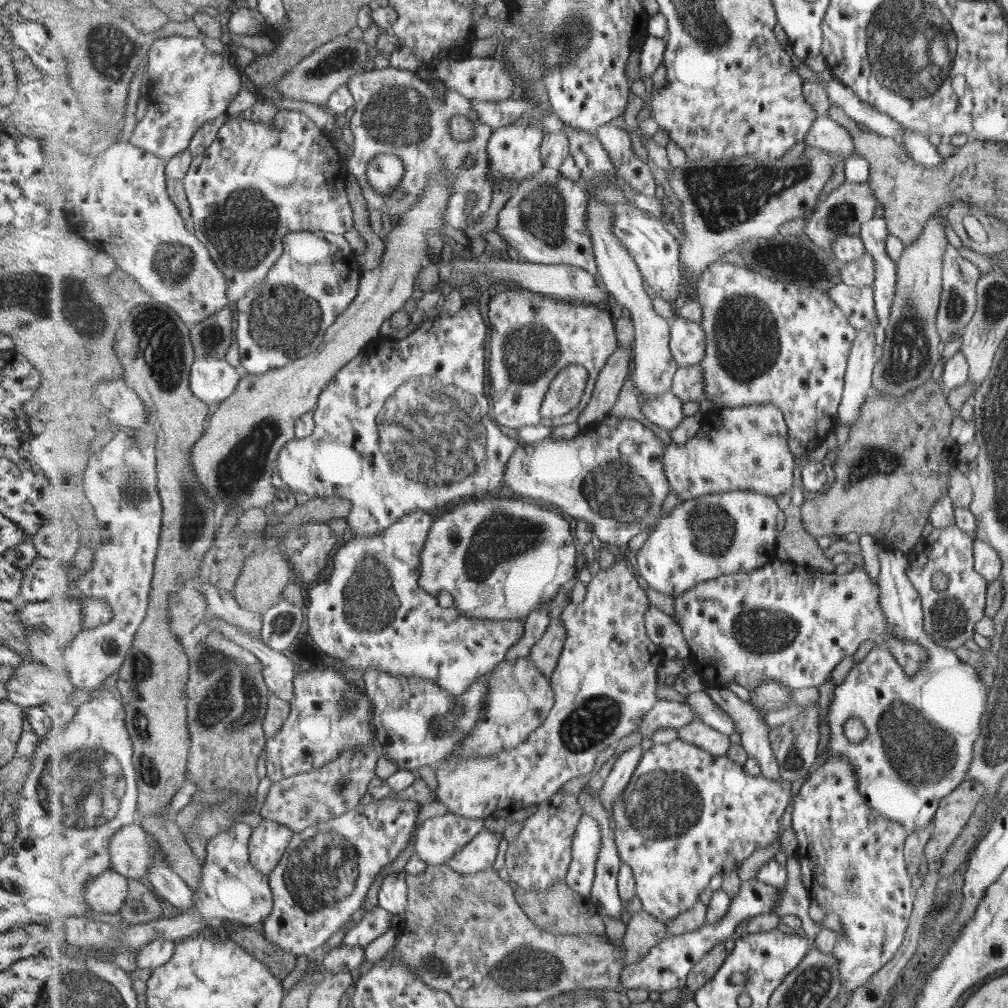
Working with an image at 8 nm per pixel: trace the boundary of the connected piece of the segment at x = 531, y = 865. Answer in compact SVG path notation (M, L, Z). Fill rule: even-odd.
M555 794L524 823L518 837L509 842L505 851L505 865L511 880L520 887L547 891L555 883L565 880L573 860L574 834L582 821L583 808L579 806L578 795Z

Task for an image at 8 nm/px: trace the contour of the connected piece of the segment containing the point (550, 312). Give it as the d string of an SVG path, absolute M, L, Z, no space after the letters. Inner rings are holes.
M520 288L514 291L503 291L493 298L489 320L491 320L491 368L488 369L488 394L494 400L492 414L495 415L496 422L517 431L523 426L539 426L539 424L561 426L561 424L571 424L577 421L594 395L599 374L606 367L610 356L620 347L616 324L613 324L611 314L601 310L599 306L547 298L538 292ZM571 364L583 366L589 371L589 380L582 399L566 415L546 419L541 414L541 407L550 389L550 384L561 370Z

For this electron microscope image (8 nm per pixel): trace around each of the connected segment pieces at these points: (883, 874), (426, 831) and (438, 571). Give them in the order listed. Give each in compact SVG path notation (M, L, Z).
M846 756L829 757L829 760L823 766L813 771L808 780L803 782L799 792L795 794L793 802L792 828L795 831L798 842L795 857L801 866L801 882L803 882L803 886L805 886L809 893L810 901L819 903L825 909L825 912L827 912L827 916L830 913L836 914L839 922L841 922L842 931L845 932L845 936L840 935L838 946L833 954L840 960L843 991L852 992L855 988L865 984L877 970L885 967L896 955L895 950L898 950L899 944L902 944L901 938L903 938L903 932L905 932L905 926L907 926L907 918L911 914L911 908L913 908L914 903L913 896L911 896L911 886L909 886L909 876L907 876L908 872L905 872L904 846L905 838L907 838L906 830L903 829L903 826L899 825L899 822L891 821L891 819L883 817L881 813L875 811L875 809L871 809L870 801L866 800L863 794L859 793L859 777L857 777L854 766Z
M450 814L426 820L416 834L419 859L429 865L447 865L483 832L485 818L471 819Z
M488 494L486 497L476 498L459 505L454 505L450 509L445 509L434 514L434 524L431 527L430 535L427 537L426 546L422 550L422 576L418 581L419 585L423 586L423 589L427 590L433 596L439 596L441 592L449 593L454 600L453 605L459 609L459 612L462 612L463 616L488 618L489 620L524 620L544 602L553 600L557 596L557 592L569 580L575 578L575 570L577 570L575 567L577 562L575 560L577 560L579 549L578 543L575 542L575 536L573 536L569 518L562 516L559 510L522 497L507 499Z

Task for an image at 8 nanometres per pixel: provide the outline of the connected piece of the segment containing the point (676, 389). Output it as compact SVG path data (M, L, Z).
M701 364L679 367L675 374L672 391L683 401L700 401L704 398L705 371Z

